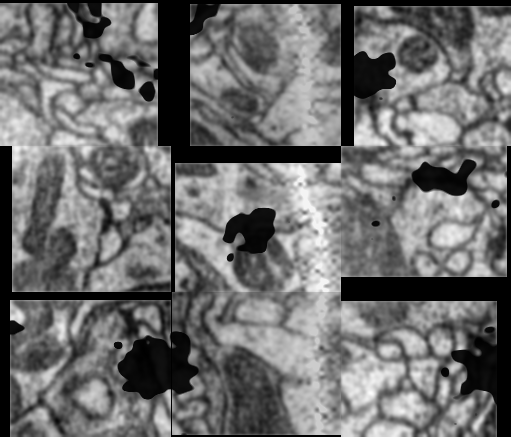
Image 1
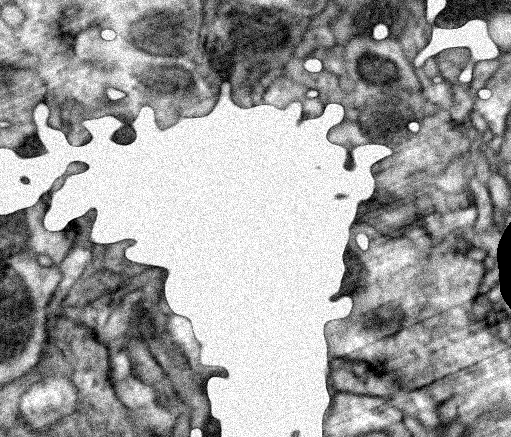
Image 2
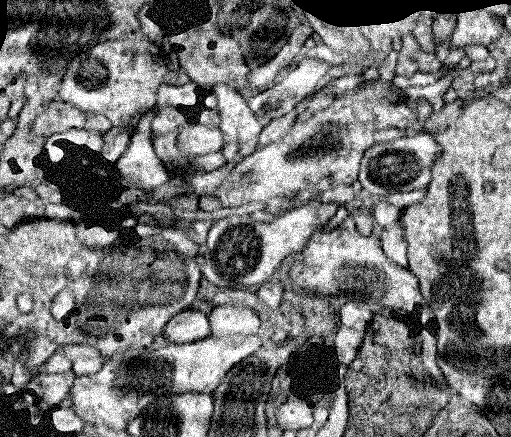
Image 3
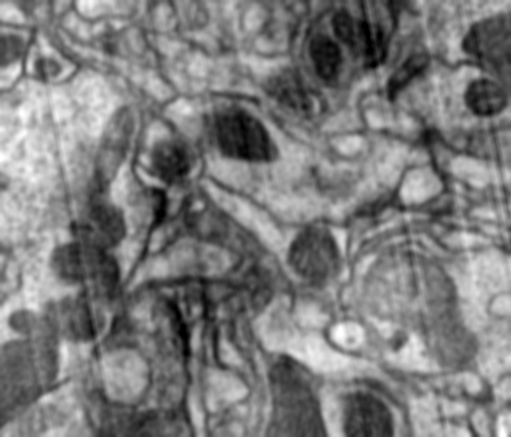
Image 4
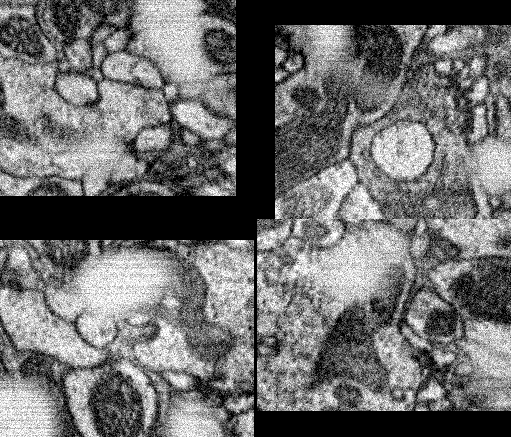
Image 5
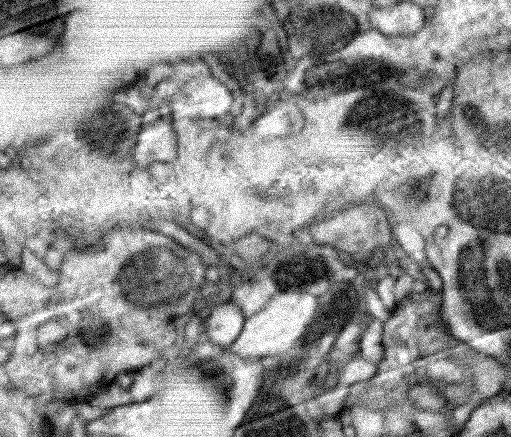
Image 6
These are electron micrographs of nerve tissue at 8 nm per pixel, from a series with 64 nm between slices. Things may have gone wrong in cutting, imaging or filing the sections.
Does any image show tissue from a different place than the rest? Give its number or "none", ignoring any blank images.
none

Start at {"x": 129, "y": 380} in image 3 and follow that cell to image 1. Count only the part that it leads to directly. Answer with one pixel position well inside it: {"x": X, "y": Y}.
{"x": 358, "y": 372}

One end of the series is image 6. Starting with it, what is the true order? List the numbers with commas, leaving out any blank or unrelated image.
6, 2, 5, 4, 1, 3

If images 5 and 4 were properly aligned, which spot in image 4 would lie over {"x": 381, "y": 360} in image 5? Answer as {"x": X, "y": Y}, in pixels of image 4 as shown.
{"x": 114, "y": 197}

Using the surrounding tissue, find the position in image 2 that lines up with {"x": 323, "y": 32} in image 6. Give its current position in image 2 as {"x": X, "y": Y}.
{"x": 168, "y": 36}

